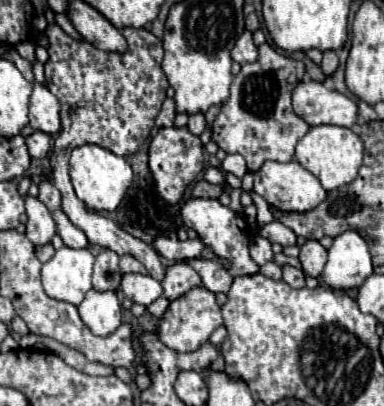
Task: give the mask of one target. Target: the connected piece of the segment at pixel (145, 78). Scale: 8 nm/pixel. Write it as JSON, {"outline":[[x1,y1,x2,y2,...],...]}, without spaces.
{"outline":[[49,25,45,29,49,37,49,61,45,63,45,79,49,91,61,103,61,131,55,139,55,147,51,153,51,169,53,169,53,185,63,195,63,211,67,217,87,235,93,245,101,245,105,249,113,249,117,255,133,255,139,259,149,275,157,281,165,277,165,265,159,255,145,245,145,241,137,241,131,233,97,213,89,213,83,201,77,199,71,181,69,181,69,155,75,147,93,143,103,149,109,149,115,155,133,155,139,145,149,137,155,117,165,99,165,91,169,87,167,77,161,69,163,61,163,45,161,41,147,29,123,29,129,49,125,53,105,53,95,49,91,43,75,41,59,25]]}

